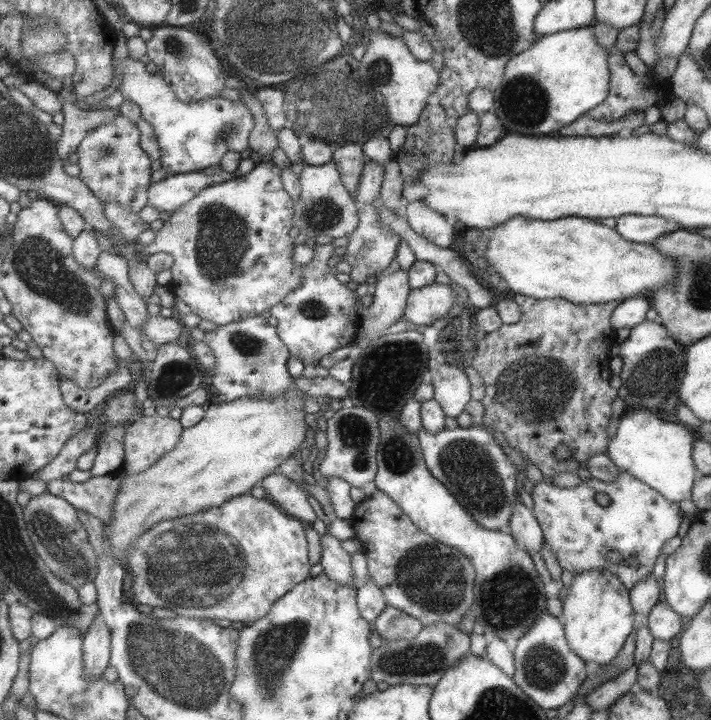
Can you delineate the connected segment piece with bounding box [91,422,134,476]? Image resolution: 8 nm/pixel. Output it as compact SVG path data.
M124 422L101 434L98 444L99 455L91 470L93 476L117 474L124 468L127 462L126 437L130 424L134 422Z

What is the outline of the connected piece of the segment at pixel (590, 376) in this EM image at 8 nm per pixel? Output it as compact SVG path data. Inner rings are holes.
M516 293L514 300L519 304L522 310L522 317L518 319L518 322L509 326L502 326L494 332L490 332L484 337L484 339L478 341L478 349L474 360L472 361L472 369L475 369L484 379L485 396L480 400L484 405L484 414L481 418L480 424L492 430L502 431L506 441L516 451L520 451L524 457L534 465L538 466L538 469L542 471L544 477L552 477L554 474L560 474L567 472L577 473L578 466L587 466L587 461L594 454L604 454L607 451L608 436L607 428L612 418L613 408L612 402L618 396L618 390L610 386L610 377L613 375L610 371L610 361L613 359L610 356L610 346L616 340L616 330L610 326L610 316L614 312L614 308L618 306L623 300L610 301L607 303L591 304L591 305L577 305L564 298L553 298L553 299L536 299L529 296ZM565 445L569 448L571 453L571 460L565 460L565 462L559 462L555 459L555 448Z

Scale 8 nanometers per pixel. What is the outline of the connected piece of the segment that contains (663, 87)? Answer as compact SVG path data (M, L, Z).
M616 45L608 49L610 92L599 106L596 106L591 112L587 113L590 117L602 121L616 121L632 112L645 112L648 107L654 105L661 111L661 107L666 102L669 102L671 96L674 95L671 78L662 78L662 74L656 74L656 70L653 67L646 78L638 76L627 64L625 60L626 53L618 50Z

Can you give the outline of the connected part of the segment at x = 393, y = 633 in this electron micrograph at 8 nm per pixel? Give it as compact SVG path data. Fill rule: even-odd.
M388 605L376 620L374 628L383 640L412 639L422 630L421 620Z

